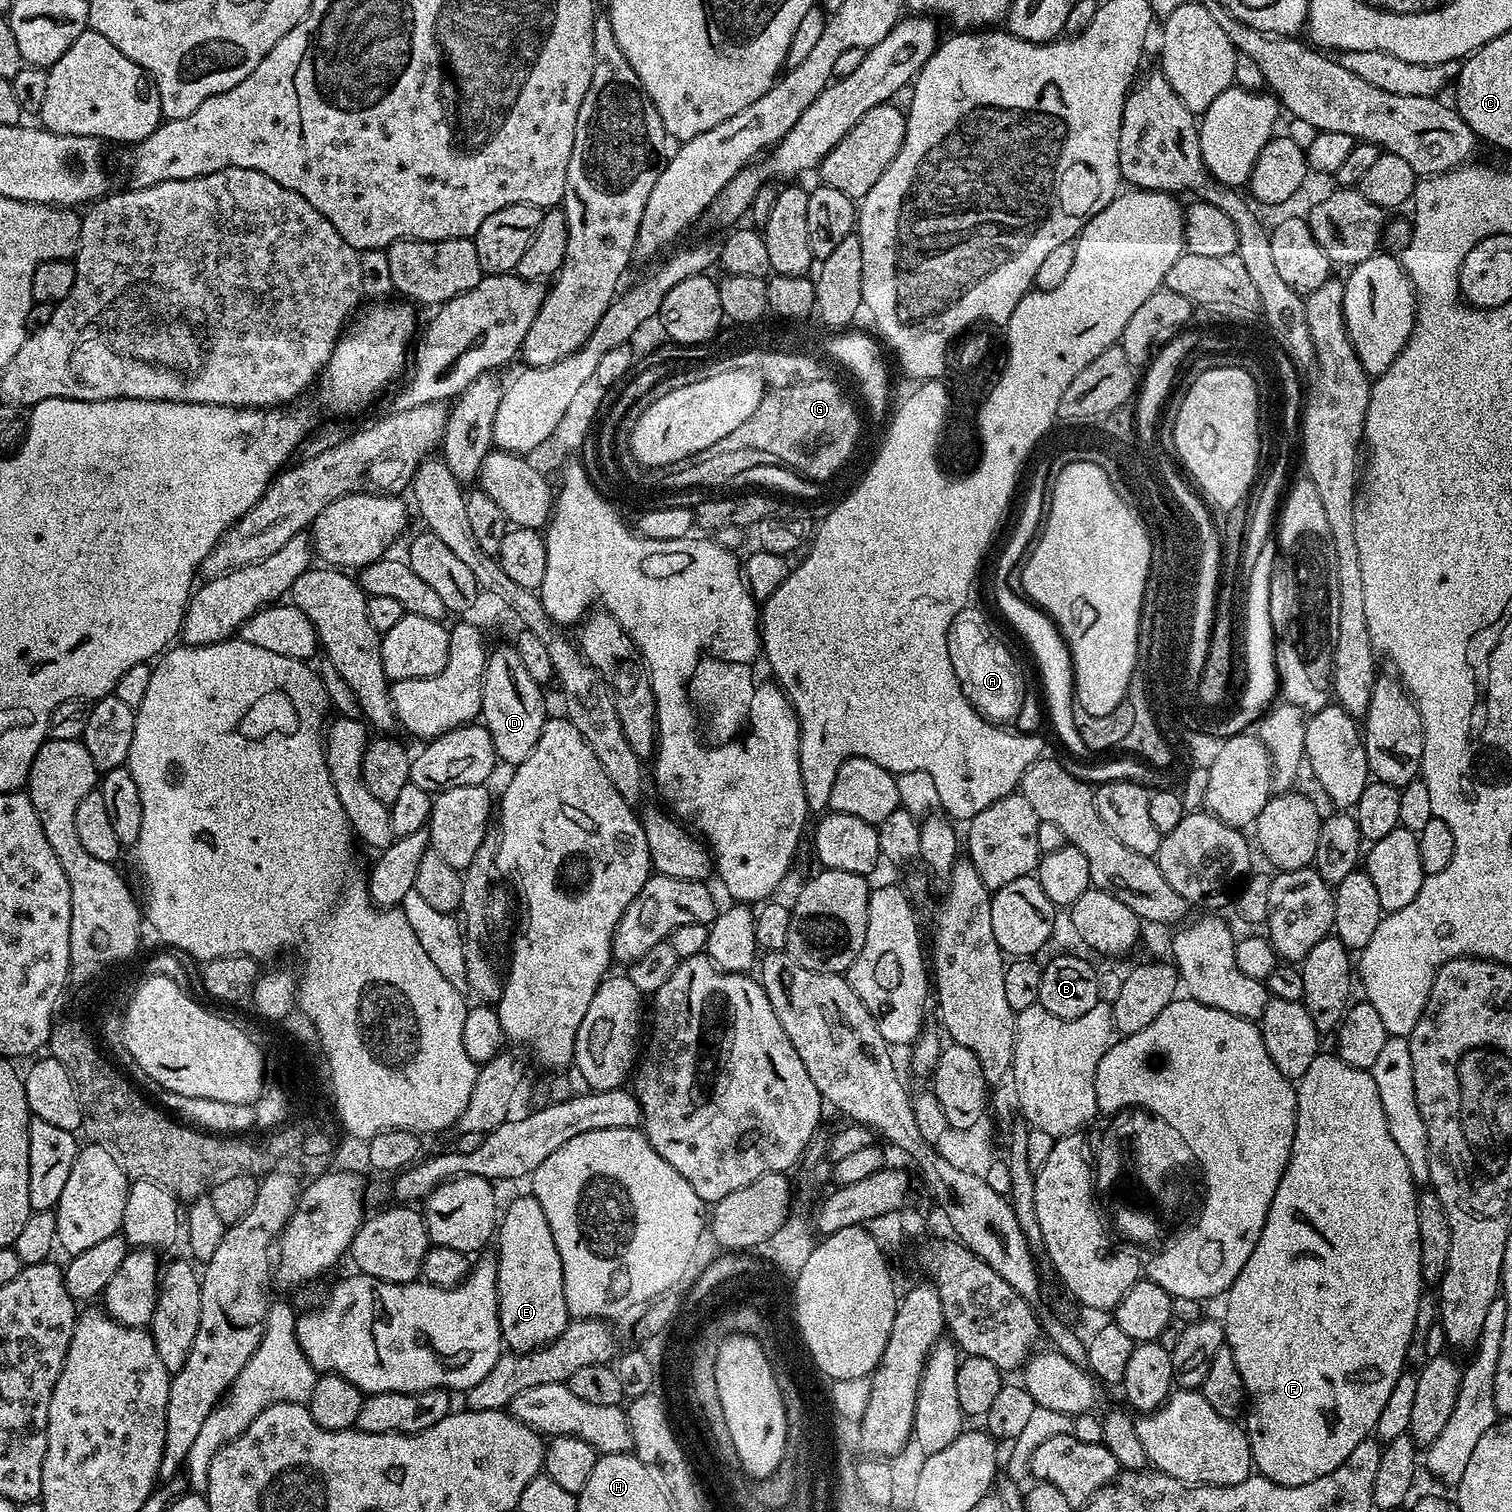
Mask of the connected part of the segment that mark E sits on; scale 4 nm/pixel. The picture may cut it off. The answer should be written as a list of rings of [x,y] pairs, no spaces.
[[[525,1194],[509,1202],[508,1209],[505,1212],[503,1209],[499,1217],[498,1231],[495,1233],[494,1240],[495,1248],[497,1247],[496,1252],[494,1251],[494,1259],[501,1341],[513,1353],[538,1351],[559,1338],[566,1330],[570,1317],[566,1306],[562,1258],[558,1254],[558,1246],[554,1246],[554,1234],[550,1234],[550,1222],[546,1222],[546,1210],[542,1210],[535,1196]]]

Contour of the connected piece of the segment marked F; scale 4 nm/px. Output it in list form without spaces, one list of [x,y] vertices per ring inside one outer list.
[[[1317,1054],[1310,1062],[1306,1074],[1302,1074],[1296,1089],[1296,1129],[1290,1158],[1278,1190],[1270,1202],[1270,1210],[1264,1219],[1262,1234],[1246,1258],[1246,1266],[1238,1274],[1226,1293],[1228,1309],[1222,1315],[1226,1346],[1234,1354],[1238,1374],[1242,1374],[1244,1391],[1250,1403],[1246,1408],[1246,1431],[1252,1463],[1255,1471],[1270,1482],[1282,1486],[1306,1486],[1322,1474],[1330,1474],[1350,1458],[1350,1450],[1358,1442],[1369,1439],[1376,1431],[1376,1423],[1382,1408],[1389,1401],[1399,1376],[1406,1372],[1404,1359],[1416,1332],[1416,1319],[1420,1316],[1420,1247],[1418,1246],[1418,1185],[1406,1166],[1406,1158],[1394,1138],[1390,1138],[1390,1126],[1386,1126],[1386,1114],[1382,1110],[1382,1098],[1378,1098],[1378,1086],[1374,1086],[1371,1071],[1350,1066],[1335,1054]]]

